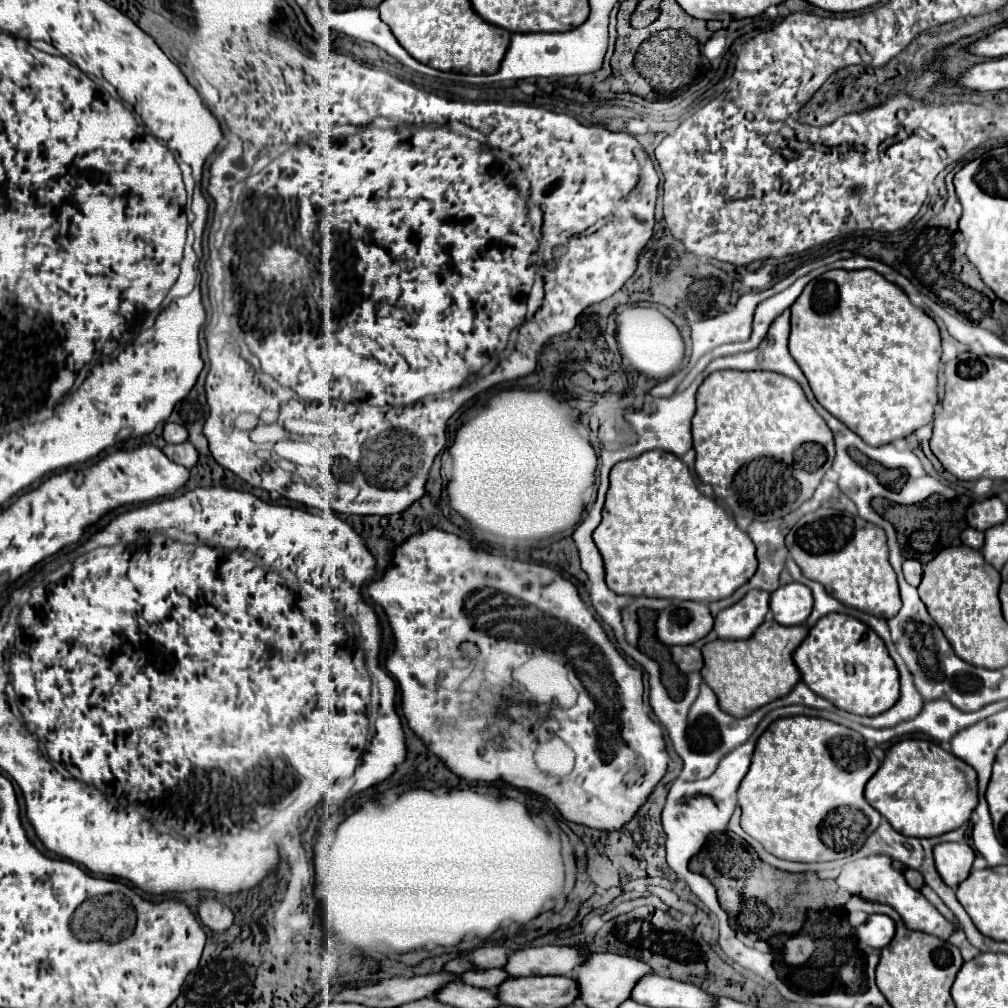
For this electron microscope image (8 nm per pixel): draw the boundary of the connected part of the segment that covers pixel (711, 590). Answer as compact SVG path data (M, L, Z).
M644 452L612 468L602 522L592 538L604 558L606 584L616 594L716 602L734 594L758 568L754 542L746 534L752 521L750 516L739 516L734 522L724 508L704 496L678 456L670 452Z

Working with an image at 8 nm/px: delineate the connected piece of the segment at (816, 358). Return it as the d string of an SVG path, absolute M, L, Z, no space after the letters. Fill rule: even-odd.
M830 270L812 280L796 304L792 304L788 348L808 378L816 400L870 446L906 438L934 416L942 356L938 326L922 308L916 308L908 300L902 288L874 270Z

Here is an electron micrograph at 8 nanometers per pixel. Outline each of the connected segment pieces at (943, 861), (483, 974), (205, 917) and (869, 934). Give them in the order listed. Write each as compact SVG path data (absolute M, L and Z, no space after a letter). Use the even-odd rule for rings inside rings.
M944 842L936 846L934 858L936 858L936 870L940 872L942 880L948 886L956 888L954 884L962 882L958 880L958 874L966 874L964 878L968 878L976 854L966 842Z
M472 970L472 972L466 972L460 976L460 980L464 984L470 984L470 986L480 986L480 988L486 988L486 990L498 990L498 986L502 982L506 982L510 976L506 970Z
M206 896L200 898L198 916L200 916L200 922L214 932L224 932L234 922L232 910L220 898L206 898Z
M872 914L868 918L868 922L864 922L862 926L856 928L856 936L860 940L860 944L870 946L870 948L884 948L888 946L888 942L894 936L894 920L890 916L884 914Z

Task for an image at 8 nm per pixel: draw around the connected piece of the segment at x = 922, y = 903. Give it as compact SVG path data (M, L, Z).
M882 854L848 862L848 864L844 864L842 874L838 876L836 882L838 882L840 888L844 888L844 890L848 890L850 894L856 894L856 896L860 896L860 898L864 898L864 900L880 902L880 904L892 906L892 908L900 914L900 918L902 918L902 922L904 922L906 928L910 928L910 930L920 930L920 932L926 932L926 934L934 934L934 936L938 936L938 938L948 940L948 938L958 930L958 926L952 924L950 920L946 920L946 918L922 896L920 890L914 890L914 888L906 882L904 874L898 872L898 870L894 870L890 862L892 862L892 860L890 860L888 856L882 856Z

